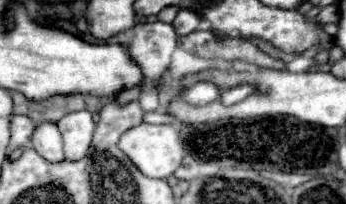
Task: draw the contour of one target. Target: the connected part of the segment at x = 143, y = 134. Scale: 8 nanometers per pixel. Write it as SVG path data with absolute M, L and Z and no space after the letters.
M141 123L137 127L127 129L119 139L119 149L135 163L135 167L147 177L161 177L167 179L175 173L183 159L183 141L179 129L175 125L149 125Z

